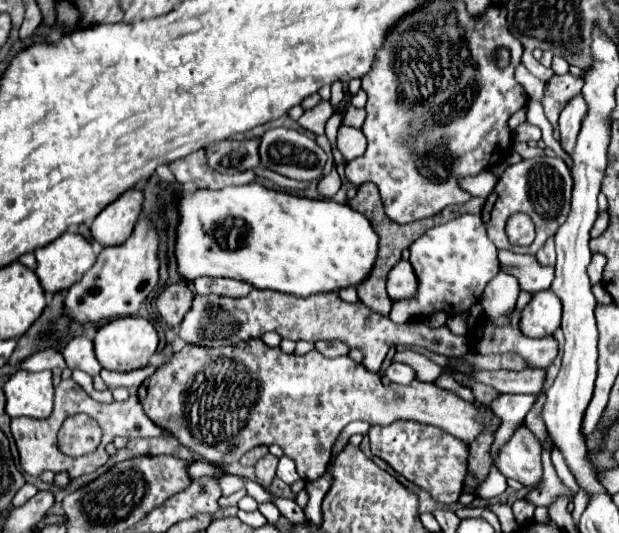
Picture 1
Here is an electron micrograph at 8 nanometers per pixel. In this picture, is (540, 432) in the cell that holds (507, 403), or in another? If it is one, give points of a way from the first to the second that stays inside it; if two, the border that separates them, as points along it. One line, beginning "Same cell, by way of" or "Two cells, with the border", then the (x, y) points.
Two cells, with the border (524, 423), (526, 415), (537, 402), (537, 395)

